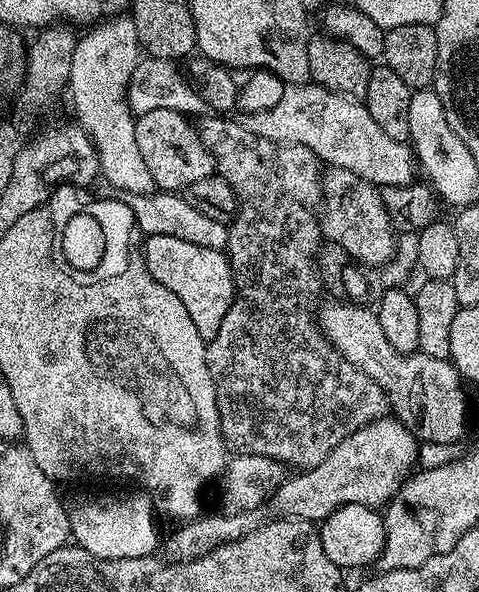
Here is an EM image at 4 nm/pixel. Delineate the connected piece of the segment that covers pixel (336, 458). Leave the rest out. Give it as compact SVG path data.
M383 416L364 427L360 427L343 439L318 466L299 473L298 477L285 479L284 484L268 503L273 515L280 518L310 520L322 522L343 505L366 505L380 508L387 505L398 489L410 476L419 463L419 440L399 421L392 416Z

